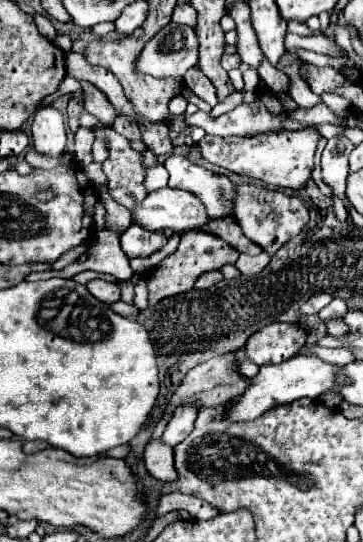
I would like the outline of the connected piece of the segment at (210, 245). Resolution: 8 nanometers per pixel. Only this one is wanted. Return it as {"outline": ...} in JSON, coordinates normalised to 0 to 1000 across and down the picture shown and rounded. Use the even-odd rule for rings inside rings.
{"outline":[[[512,426],[501,430],[496,452],[485,459],[485,467],[474,467],[468,474],[457,474],[441,489],[419,493],[408,500],[402,522],[408,522],[408,563],[424,566],[441,552],[474,548],[474,544],[501,544],[507,537],[529,537],[534,518],[562,504],[562,500],[584,500],[584,496],[606,496],[623,485],[650,485],[656,478],[656,463],[628,452],[617,441],[562,430],[562,426]]]}

